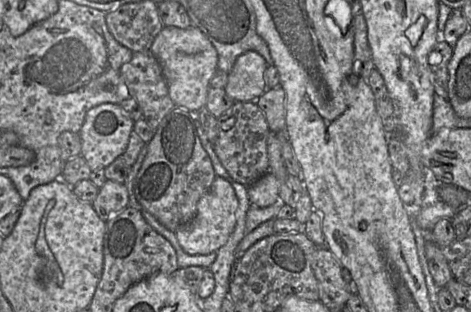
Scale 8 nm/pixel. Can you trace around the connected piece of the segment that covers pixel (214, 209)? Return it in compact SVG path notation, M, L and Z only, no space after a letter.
M216 176L210 190L200 198L194 218L175 231L182 249L189 255L208 255L218 251L227 243L234 230L238 206L239 201L232 184Z

